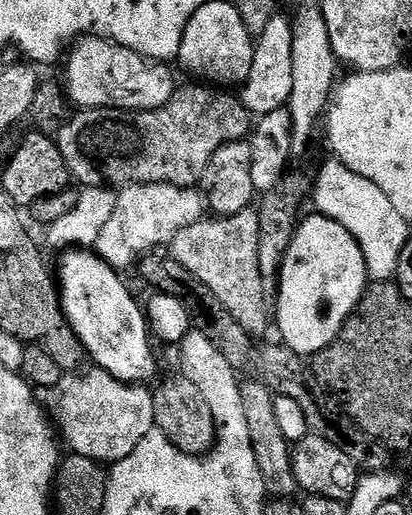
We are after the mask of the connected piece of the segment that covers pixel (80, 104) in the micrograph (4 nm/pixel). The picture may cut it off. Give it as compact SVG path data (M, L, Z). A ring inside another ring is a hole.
M82 35L70 48L65 94L78 109L147 111L165 106L167 93L162 65L150 64L134 50L97 35Z

